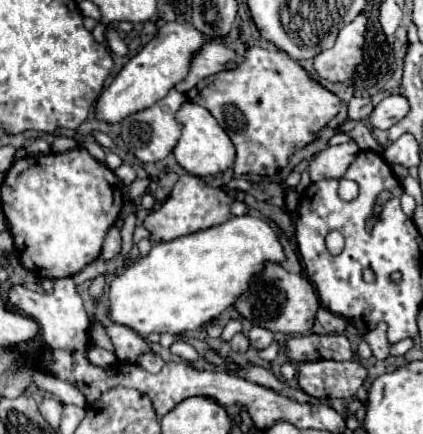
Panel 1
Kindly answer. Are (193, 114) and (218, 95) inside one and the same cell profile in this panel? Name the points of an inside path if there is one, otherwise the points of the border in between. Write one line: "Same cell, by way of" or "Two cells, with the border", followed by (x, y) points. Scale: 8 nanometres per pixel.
Two cells, with the border (192, 99), (201, 107), (205, 107), (231, 138), (236, 149), (236, 159), (232, 167)

